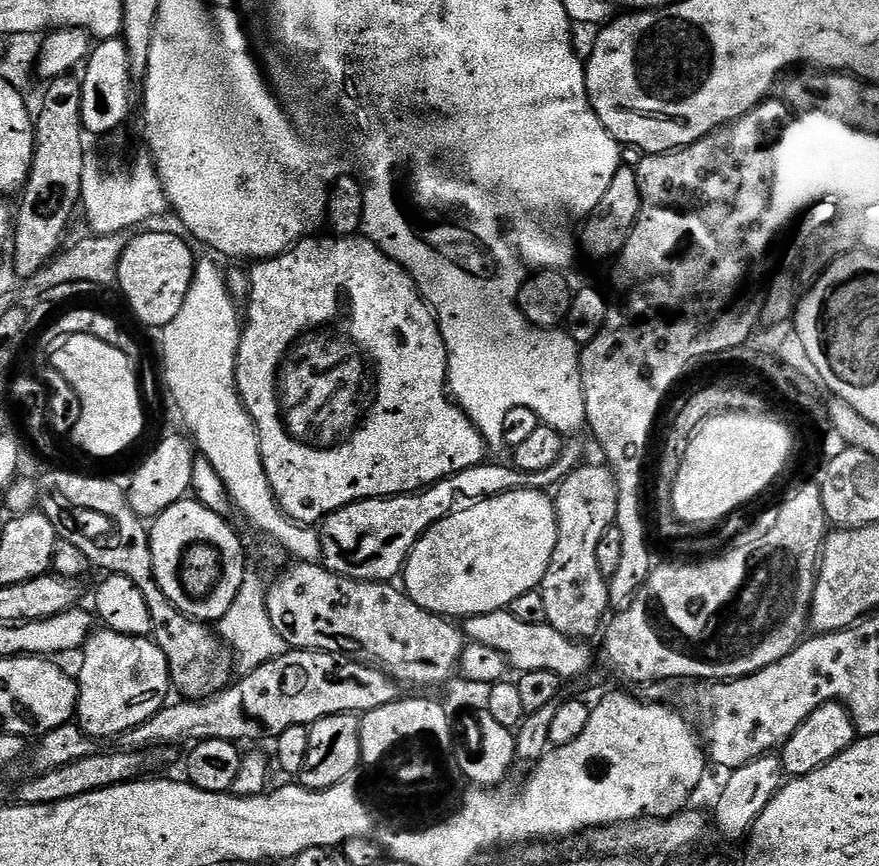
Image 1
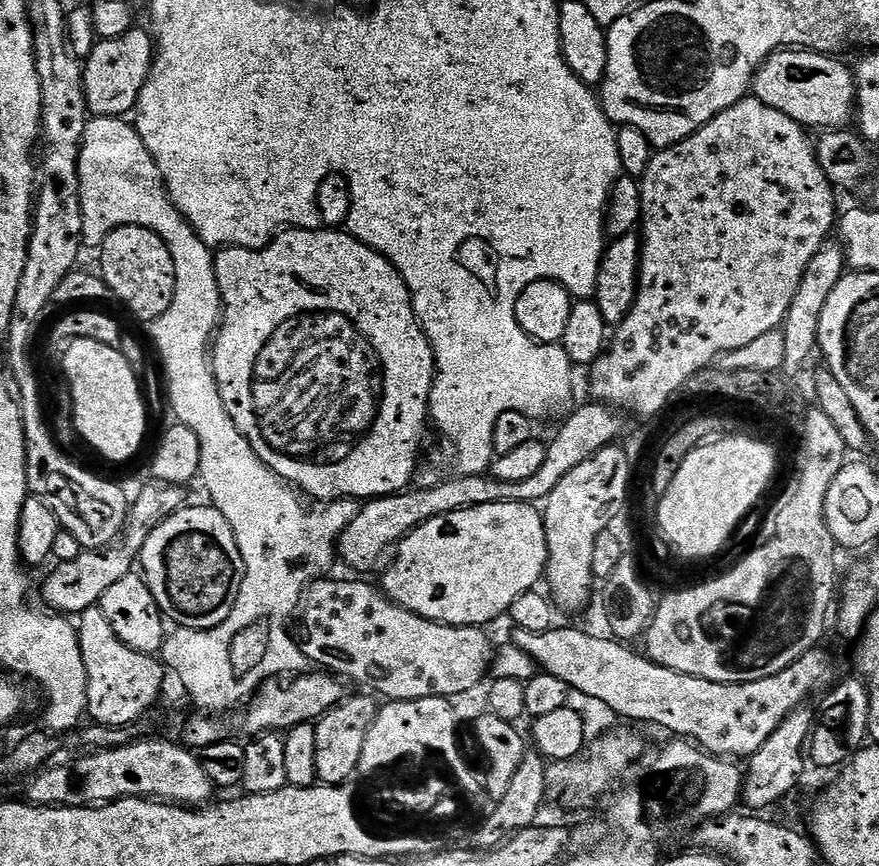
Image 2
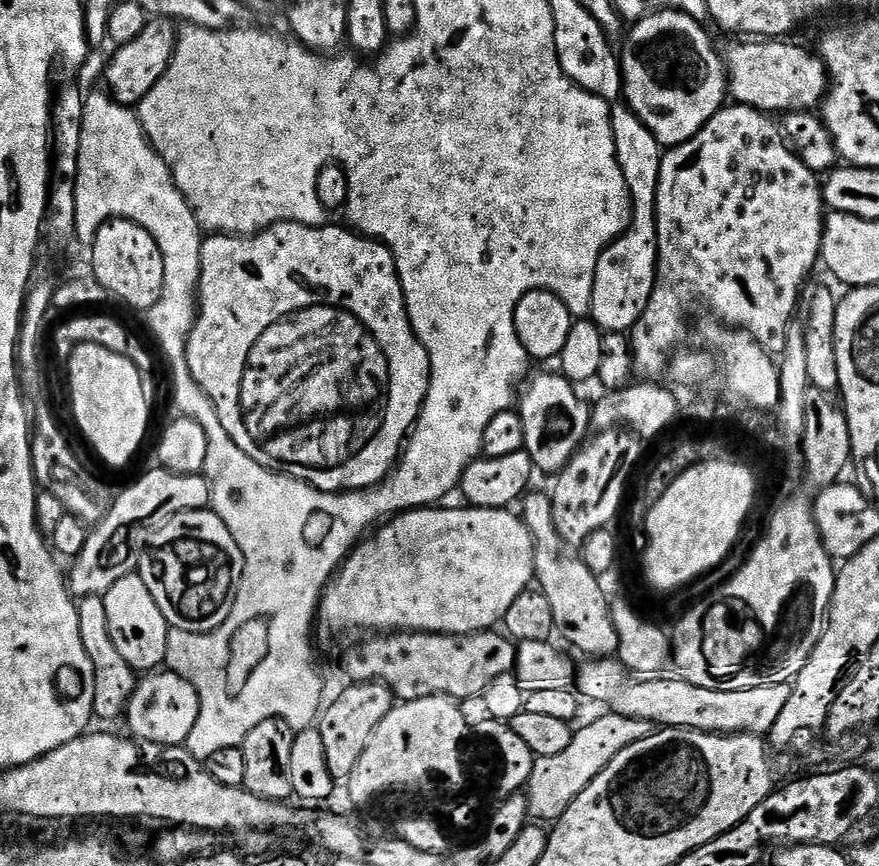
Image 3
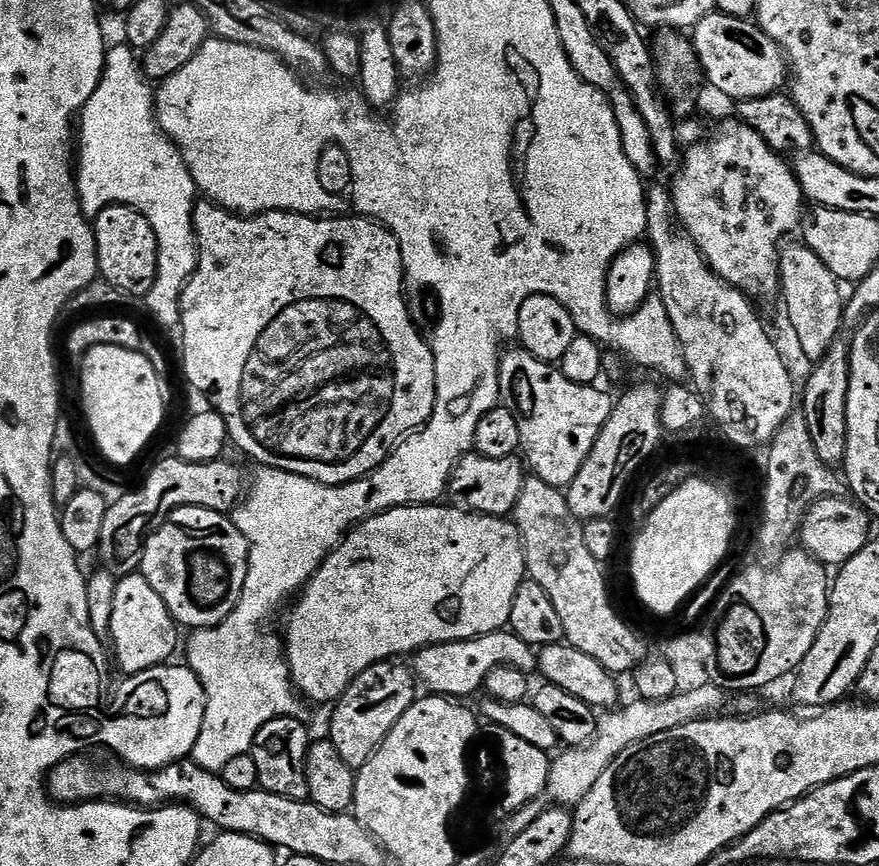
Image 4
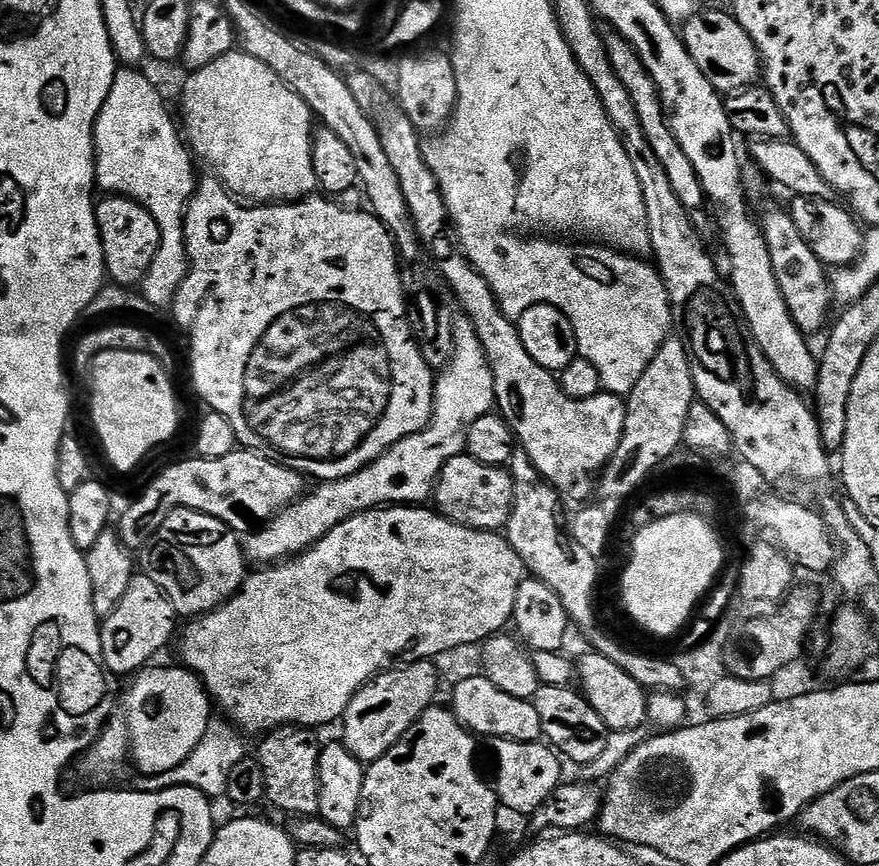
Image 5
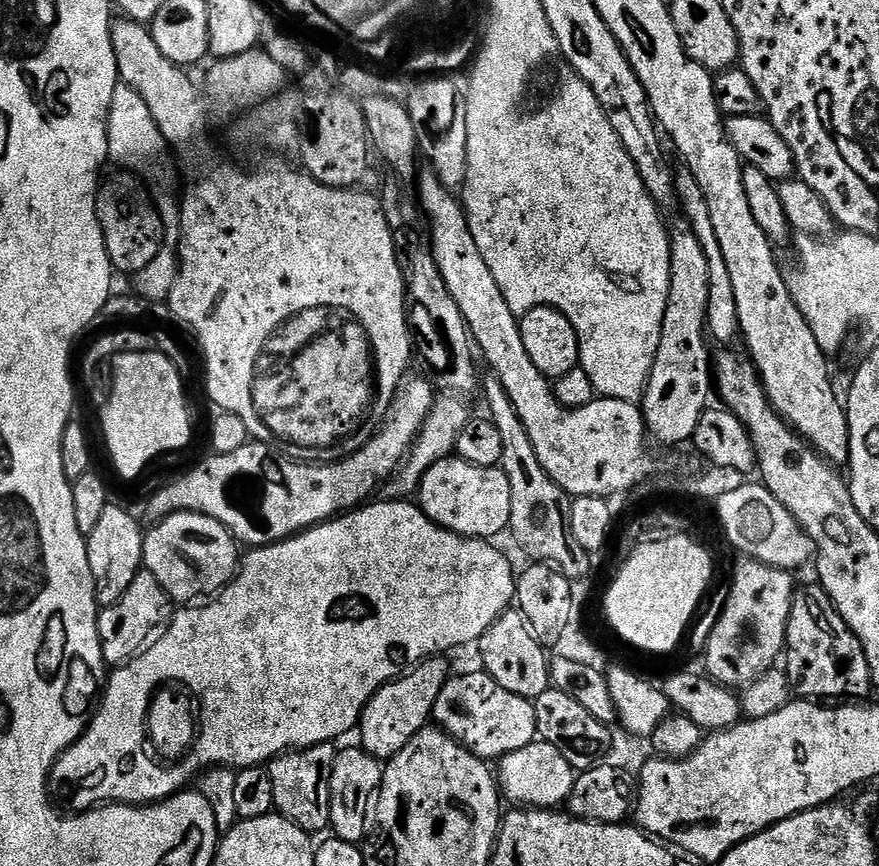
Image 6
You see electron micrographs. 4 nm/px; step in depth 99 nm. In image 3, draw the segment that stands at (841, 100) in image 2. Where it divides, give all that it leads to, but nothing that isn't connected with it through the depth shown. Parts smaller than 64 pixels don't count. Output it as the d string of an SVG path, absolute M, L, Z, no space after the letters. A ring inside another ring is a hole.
M764 38L759 42L748 42L752 44L736 44L732 49L729 50L728 56L726 52L726 71L728 74L728 90L731 99L738 104L746 104L750 108L757 108L759 112L765 114L787 114L789 112L811 112L813 110L819 109L823 105L825 96L828 95L828 89L830 87L830 73L827 68L824 67L823 60L820 59L819 55L807 52L804 48L799 48L796 44L784 44L783 39L780 38Z

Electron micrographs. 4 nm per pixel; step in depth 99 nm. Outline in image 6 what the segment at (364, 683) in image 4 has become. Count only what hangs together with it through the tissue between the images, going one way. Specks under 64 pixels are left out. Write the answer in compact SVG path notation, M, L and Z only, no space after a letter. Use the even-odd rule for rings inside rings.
M440 654L427 657L407 674L397 676L372 695L360 713L358 725L359 743L364 751L381 762L387 762L398 755L402 746L406 746L406 742L410 742L410 738L414 738L414 734L421 732L433 719L432 711L438 702L438 694L442 694L442 686L450 678L448 664L444 660L447 659Z

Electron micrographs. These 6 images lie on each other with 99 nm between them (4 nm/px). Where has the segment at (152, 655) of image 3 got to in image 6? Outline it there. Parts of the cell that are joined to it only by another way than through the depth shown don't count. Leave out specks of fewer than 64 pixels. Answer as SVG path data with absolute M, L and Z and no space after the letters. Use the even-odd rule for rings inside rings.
M147 570L140 571L130 582L130 588L122 594L120 601L107 605L99 613L98 634L100 635L104 664L108 666L127 664L149 643L153 633L173 615L174 608L171 606L173 607L170 597L158 582L158 578L154 578L154 574L150 574Z

